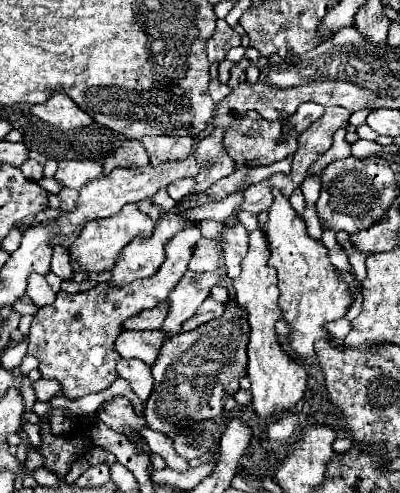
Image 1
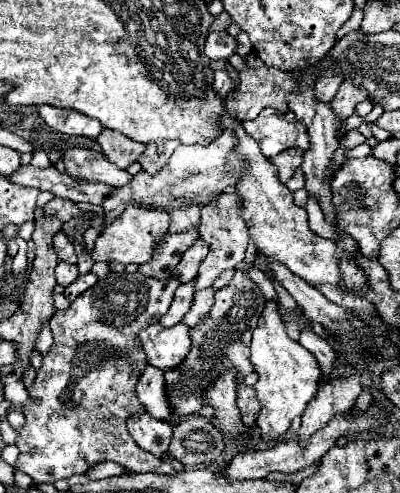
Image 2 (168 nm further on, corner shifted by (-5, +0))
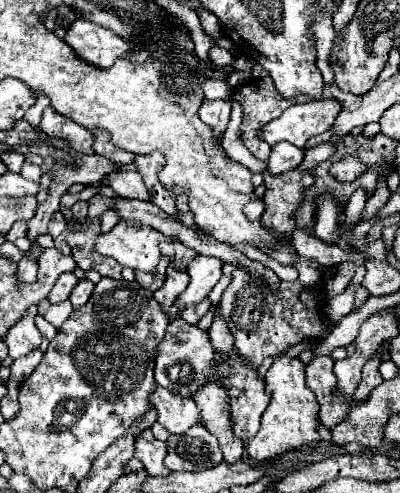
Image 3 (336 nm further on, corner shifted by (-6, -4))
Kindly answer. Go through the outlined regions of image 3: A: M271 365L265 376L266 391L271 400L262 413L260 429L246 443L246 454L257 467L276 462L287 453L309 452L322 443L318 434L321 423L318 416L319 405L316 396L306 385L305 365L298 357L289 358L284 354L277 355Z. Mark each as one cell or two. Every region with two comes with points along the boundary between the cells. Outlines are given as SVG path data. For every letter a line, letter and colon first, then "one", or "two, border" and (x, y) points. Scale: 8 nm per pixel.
A: one

